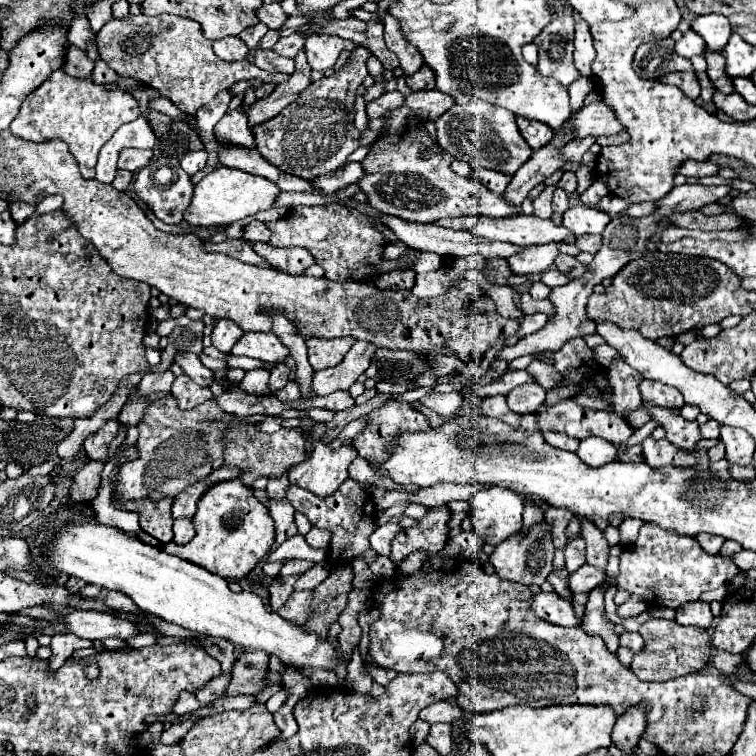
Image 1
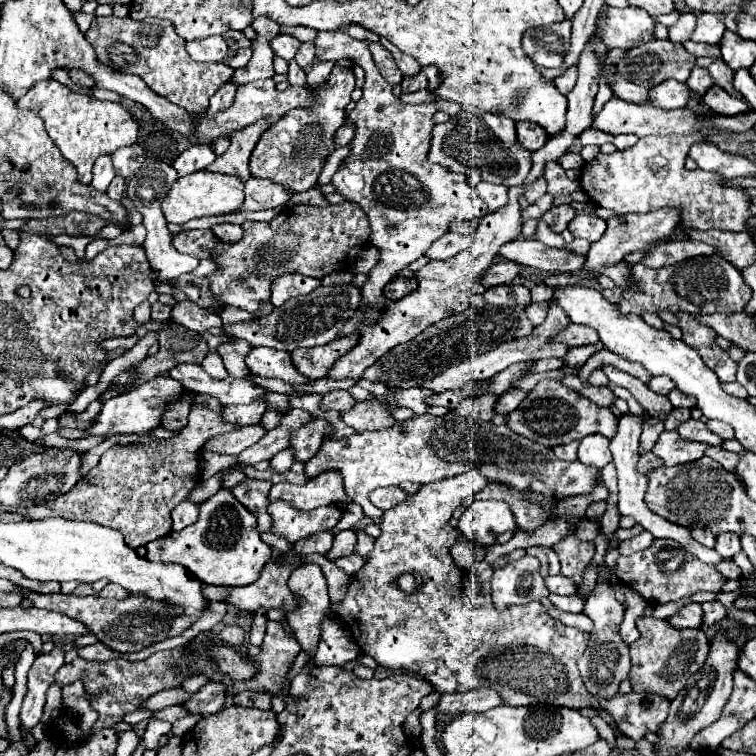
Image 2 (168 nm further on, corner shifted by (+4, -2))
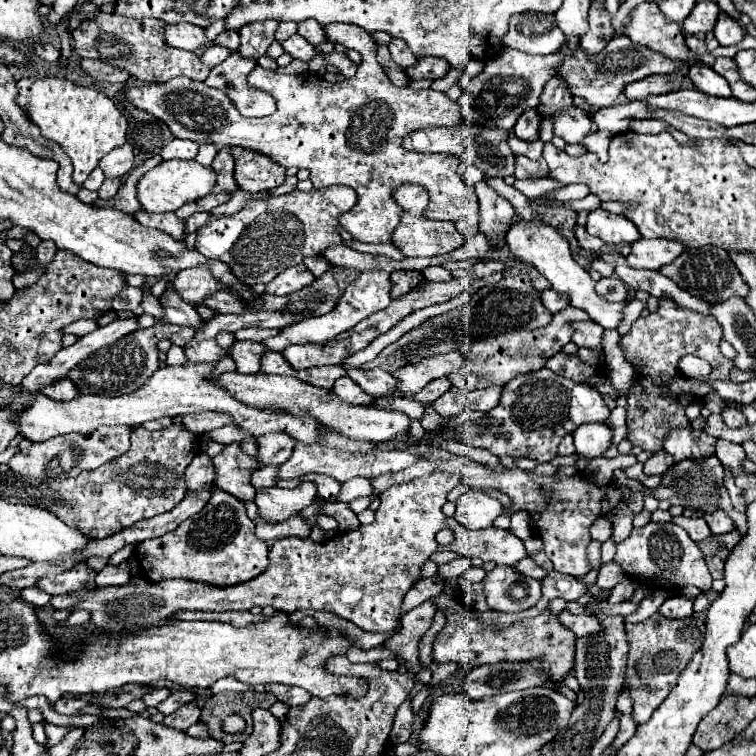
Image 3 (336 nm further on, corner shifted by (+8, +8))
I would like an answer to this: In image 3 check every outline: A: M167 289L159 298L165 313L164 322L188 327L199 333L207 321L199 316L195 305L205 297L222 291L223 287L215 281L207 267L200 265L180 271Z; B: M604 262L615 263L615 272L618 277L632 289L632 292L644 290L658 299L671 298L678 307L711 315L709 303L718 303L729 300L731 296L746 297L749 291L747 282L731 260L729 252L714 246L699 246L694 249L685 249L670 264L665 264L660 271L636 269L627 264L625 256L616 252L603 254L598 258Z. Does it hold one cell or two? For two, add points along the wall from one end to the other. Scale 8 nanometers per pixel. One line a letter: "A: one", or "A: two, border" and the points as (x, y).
A: two, border (170, 284), (185, 301), (194, 305)
B: two, border (659, 271), (667, 275), (691, 295), (700, 297), (708, 303)

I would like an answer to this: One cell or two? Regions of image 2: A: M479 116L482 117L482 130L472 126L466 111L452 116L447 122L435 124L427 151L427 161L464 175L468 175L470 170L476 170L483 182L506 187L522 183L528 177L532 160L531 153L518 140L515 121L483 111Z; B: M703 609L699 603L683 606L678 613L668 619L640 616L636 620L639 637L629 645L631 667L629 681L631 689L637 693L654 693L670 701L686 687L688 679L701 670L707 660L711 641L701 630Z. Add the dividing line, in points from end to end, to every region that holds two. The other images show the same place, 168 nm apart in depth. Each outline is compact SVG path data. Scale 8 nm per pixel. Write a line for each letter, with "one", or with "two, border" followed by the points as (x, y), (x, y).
A: one
B: two, border (668, 619), (676, 628), (699, 628)

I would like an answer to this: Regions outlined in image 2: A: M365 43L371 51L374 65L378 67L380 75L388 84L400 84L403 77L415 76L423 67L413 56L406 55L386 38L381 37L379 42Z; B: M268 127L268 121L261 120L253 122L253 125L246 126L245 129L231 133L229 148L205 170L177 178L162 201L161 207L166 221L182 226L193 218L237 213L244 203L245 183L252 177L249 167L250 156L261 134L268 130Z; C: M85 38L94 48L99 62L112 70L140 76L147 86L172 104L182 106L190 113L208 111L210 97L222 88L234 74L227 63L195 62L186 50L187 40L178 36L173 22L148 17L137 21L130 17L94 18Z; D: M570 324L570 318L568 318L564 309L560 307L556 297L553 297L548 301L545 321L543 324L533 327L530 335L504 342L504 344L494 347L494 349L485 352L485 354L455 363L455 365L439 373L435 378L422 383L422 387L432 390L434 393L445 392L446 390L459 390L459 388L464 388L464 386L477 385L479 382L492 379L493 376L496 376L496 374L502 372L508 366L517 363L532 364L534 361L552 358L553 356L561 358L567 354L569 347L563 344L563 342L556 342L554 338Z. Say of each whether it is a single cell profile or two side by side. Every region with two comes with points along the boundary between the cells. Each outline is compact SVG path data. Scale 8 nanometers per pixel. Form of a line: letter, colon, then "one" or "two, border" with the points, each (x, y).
A: two, border (379, 41), (391, 54), (403, 76)
B: two, border (205, 170), (230, 173), (245, 182)
C: one
D: one

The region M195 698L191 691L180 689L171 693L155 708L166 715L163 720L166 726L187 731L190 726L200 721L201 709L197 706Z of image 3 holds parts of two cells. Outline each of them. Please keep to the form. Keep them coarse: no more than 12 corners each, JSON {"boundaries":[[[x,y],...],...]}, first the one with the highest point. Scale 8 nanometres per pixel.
{"boundaries":[[[191,691],[171,693],[155,708],[168,716],[184,704],[195,701]],[[196,701],[184,704],[163,720],[166,726],[187,731],[200,721]]]}

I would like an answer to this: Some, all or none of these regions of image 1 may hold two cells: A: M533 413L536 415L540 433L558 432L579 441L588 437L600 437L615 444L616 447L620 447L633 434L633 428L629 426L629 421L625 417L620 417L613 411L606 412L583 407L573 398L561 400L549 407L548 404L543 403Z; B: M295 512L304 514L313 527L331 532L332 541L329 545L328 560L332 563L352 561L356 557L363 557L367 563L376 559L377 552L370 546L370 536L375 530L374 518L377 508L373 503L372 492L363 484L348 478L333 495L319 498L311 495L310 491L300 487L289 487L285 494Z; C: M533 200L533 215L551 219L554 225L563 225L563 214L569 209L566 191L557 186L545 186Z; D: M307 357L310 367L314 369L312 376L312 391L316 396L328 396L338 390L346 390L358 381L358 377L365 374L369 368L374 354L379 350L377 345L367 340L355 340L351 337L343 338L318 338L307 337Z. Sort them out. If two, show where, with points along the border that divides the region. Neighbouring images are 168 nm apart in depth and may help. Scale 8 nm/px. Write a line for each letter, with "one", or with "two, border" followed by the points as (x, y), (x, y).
A: one
B: one
C: two, border (556, 186), (551, 198), (551, 218)
D: two, border (355, 340), (338, 363), (315, 371)

